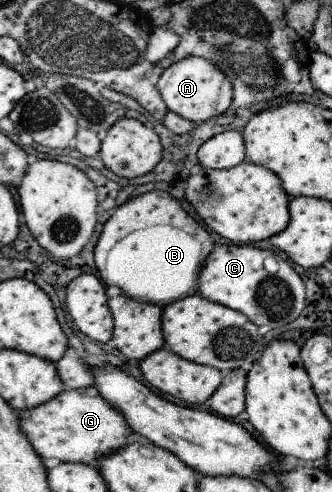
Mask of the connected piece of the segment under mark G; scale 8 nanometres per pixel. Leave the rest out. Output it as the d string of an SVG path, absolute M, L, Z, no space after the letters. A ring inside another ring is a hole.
M93 386L61 391L43 405L19 411L17 417L21 433L25 433L40 458L59 459L60 462L94 465L99 457L115 453L137 437L129 429L123 413L113 409Z

